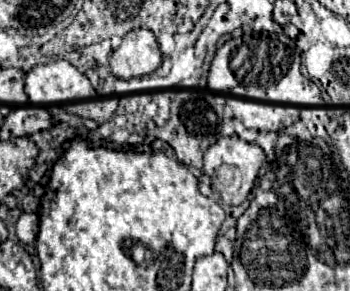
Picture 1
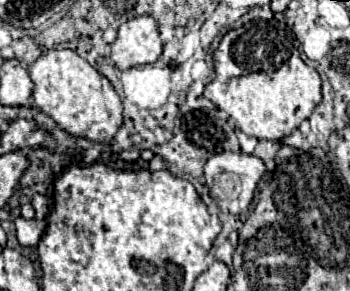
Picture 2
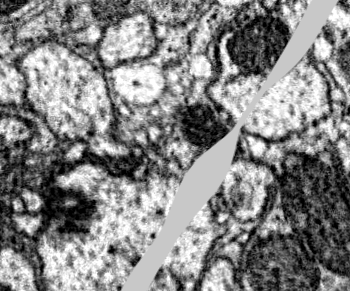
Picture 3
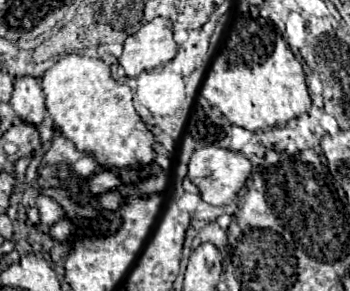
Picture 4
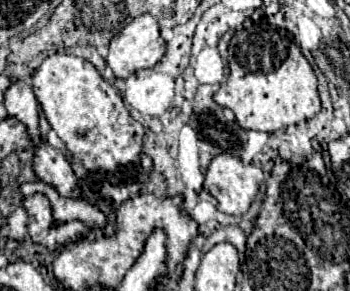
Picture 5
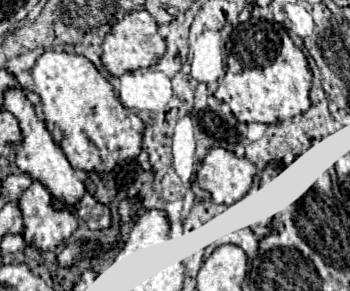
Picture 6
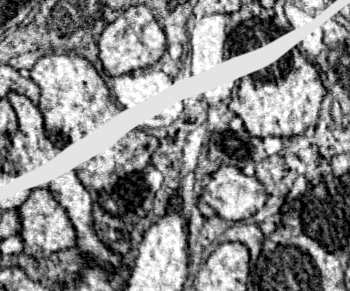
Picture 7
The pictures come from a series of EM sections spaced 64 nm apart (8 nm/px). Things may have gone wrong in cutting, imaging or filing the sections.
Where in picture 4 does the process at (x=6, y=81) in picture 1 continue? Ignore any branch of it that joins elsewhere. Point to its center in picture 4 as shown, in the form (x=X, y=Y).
(x=27, y=102)

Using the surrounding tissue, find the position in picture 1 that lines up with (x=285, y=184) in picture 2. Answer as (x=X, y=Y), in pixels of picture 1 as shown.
(x=285, y=175)

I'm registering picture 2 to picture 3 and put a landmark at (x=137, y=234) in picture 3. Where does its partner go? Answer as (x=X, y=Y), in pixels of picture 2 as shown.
(x=145, y=238)

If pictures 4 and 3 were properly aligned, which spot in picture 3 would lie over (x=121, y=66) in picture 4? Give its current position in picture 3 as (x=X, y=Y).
(x=98, y=58)

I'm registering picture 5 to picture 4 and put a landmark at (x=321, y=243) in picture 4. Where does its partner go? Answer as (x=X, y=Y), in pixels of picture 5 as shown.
(x=330, y=246)

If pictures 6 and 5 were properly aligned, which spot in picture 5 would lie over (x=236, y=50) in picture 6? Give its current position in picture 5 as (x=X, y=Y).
(x=240, y=56)

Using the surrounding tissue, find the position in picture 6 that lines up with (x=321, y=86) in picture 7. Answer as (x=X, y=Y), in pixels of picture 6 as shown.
(x=308, y=71)

